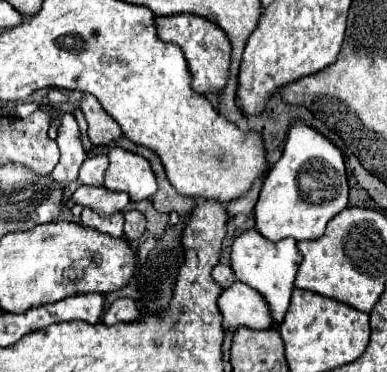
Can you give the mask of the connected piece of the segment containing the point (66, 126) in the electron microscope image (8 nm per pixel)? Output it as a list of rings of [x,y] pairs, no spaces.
[[[59,113],[59,127],[57,127],[57,145],[61,149],[59,167],[51,173],[53,181],[63,183],[63,187],[77,181],[77,173],[81,163],[85,161],[87,151],[79,139],[79,127],[71,113]]]

